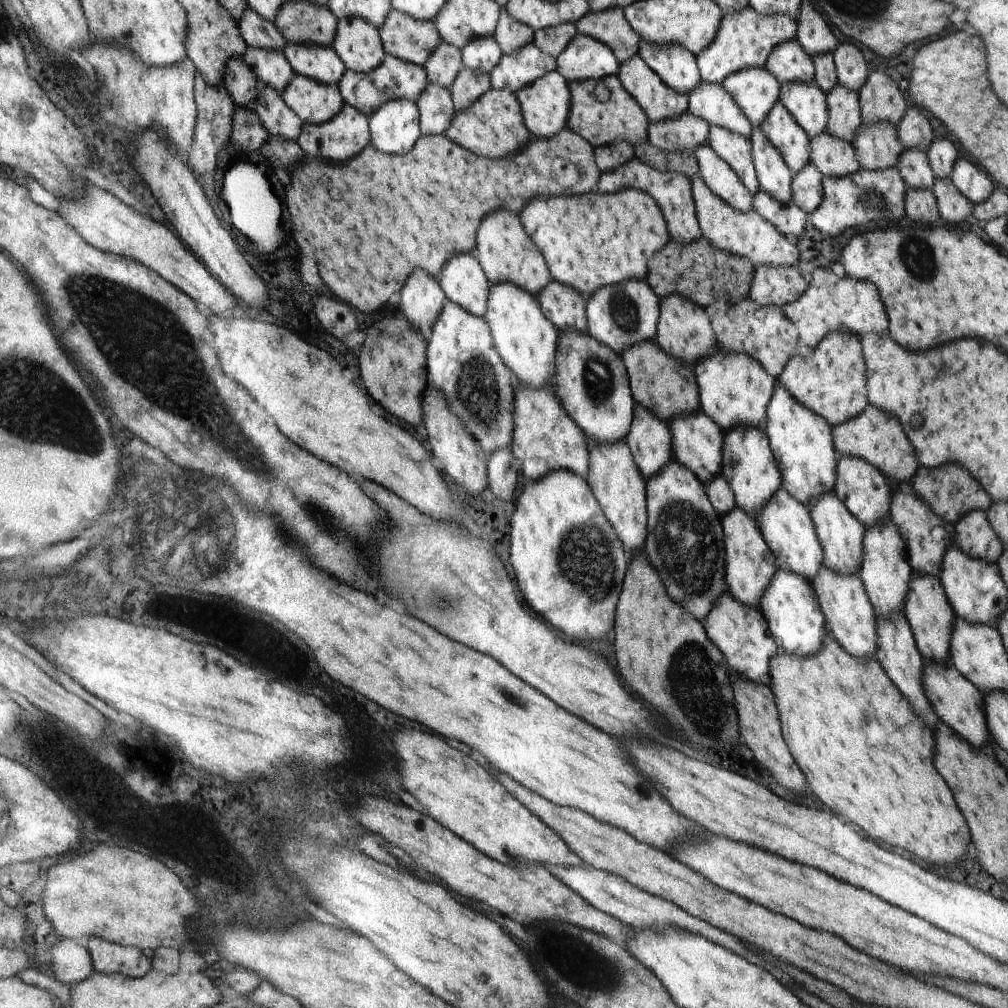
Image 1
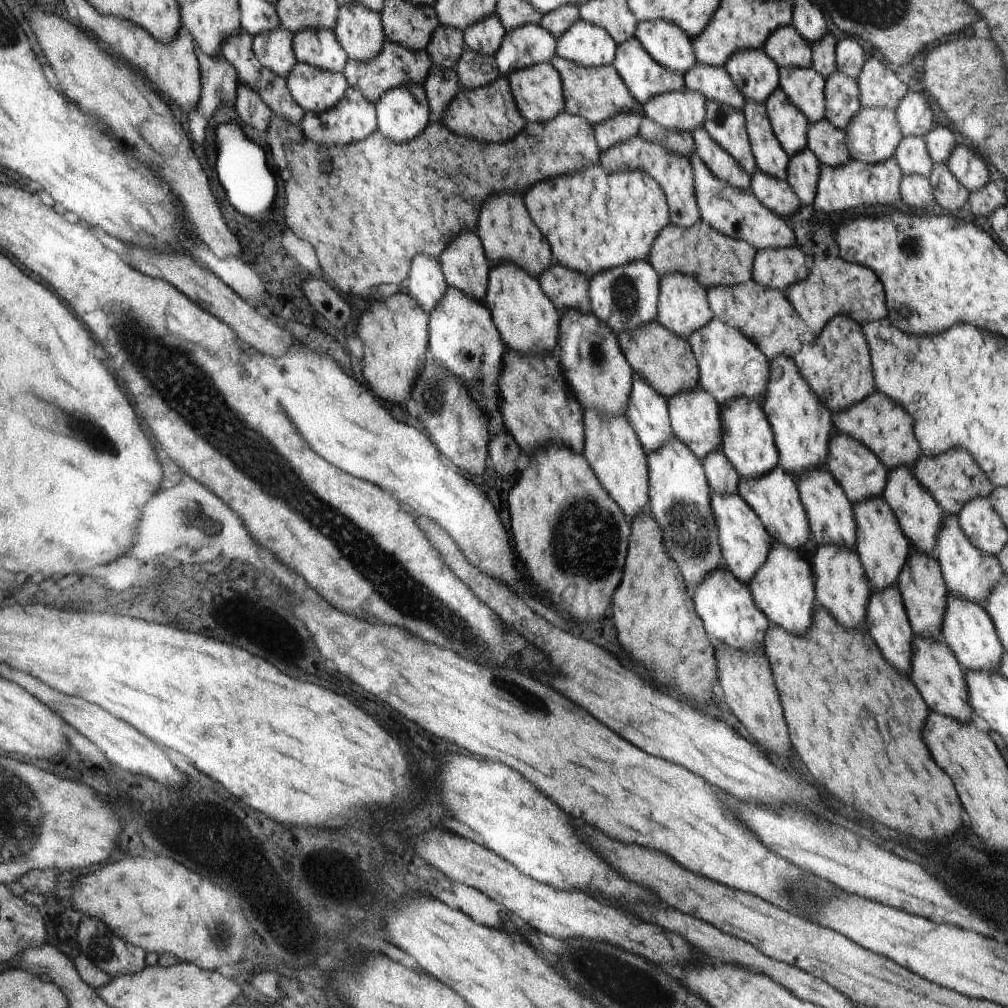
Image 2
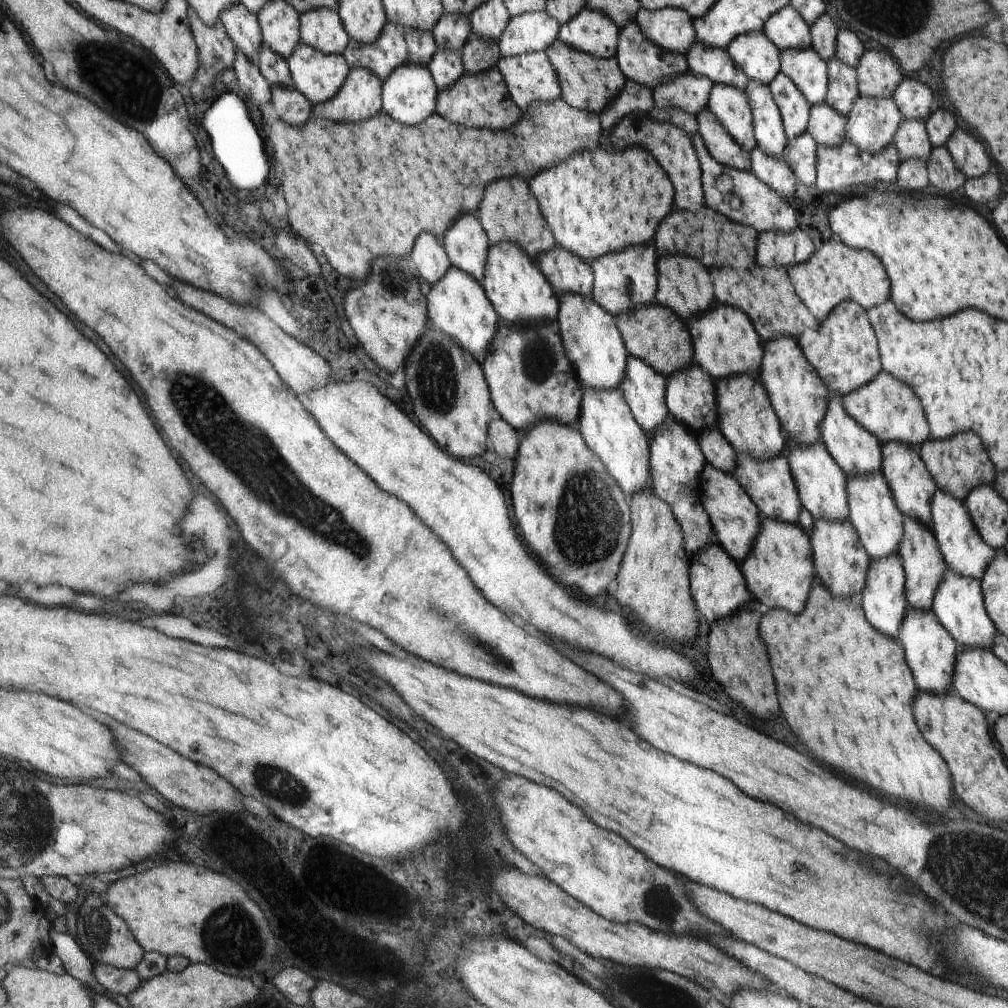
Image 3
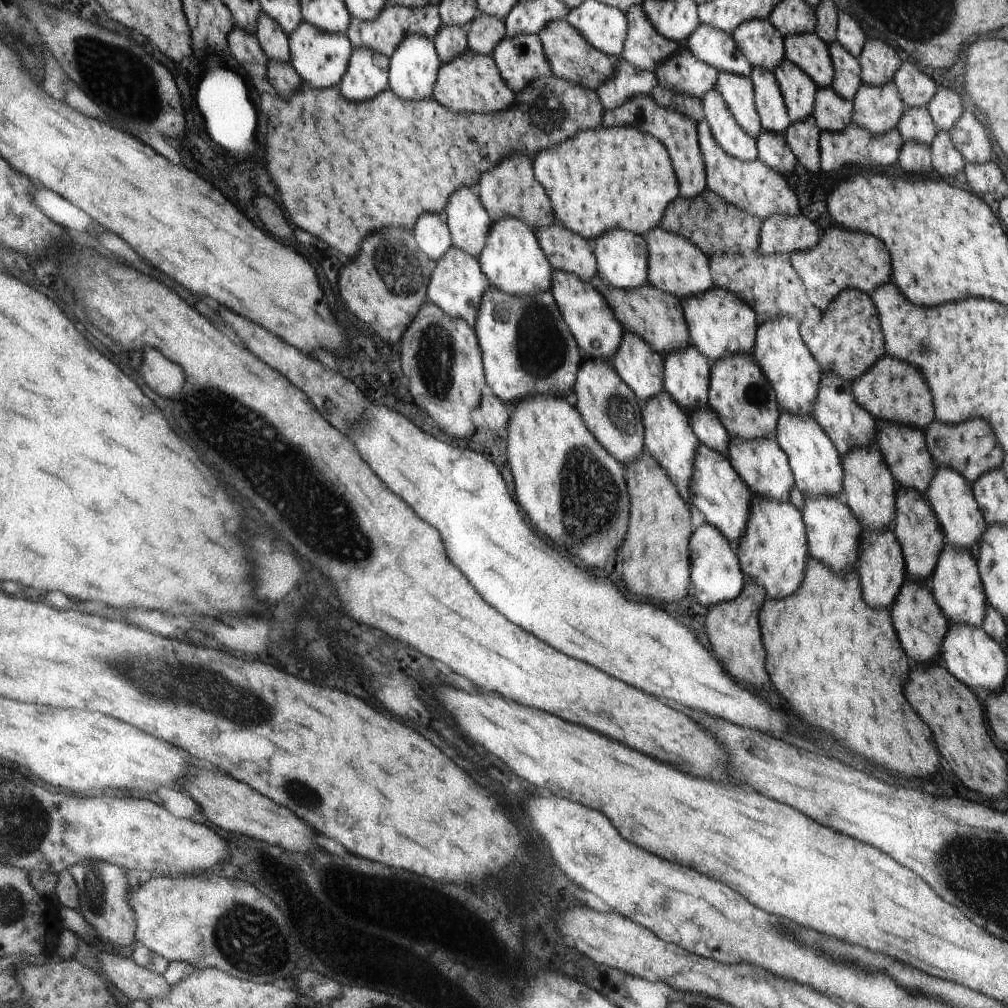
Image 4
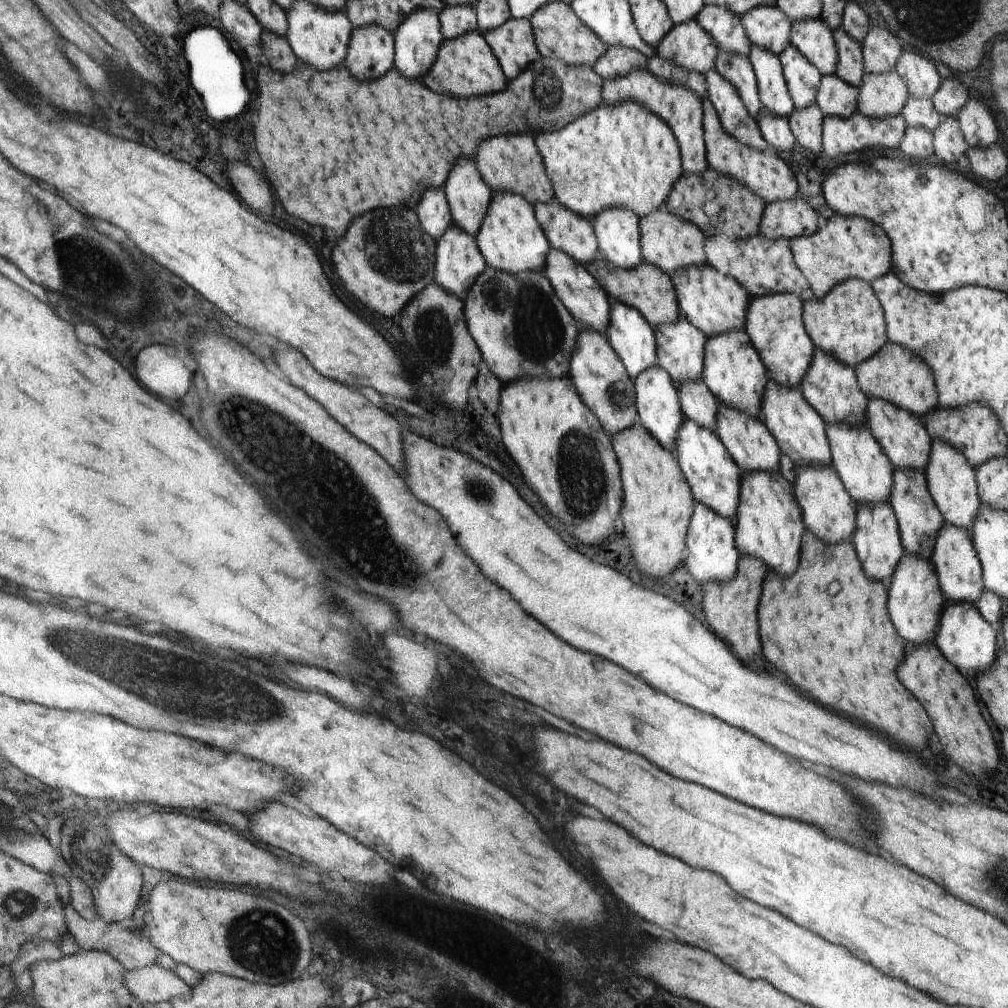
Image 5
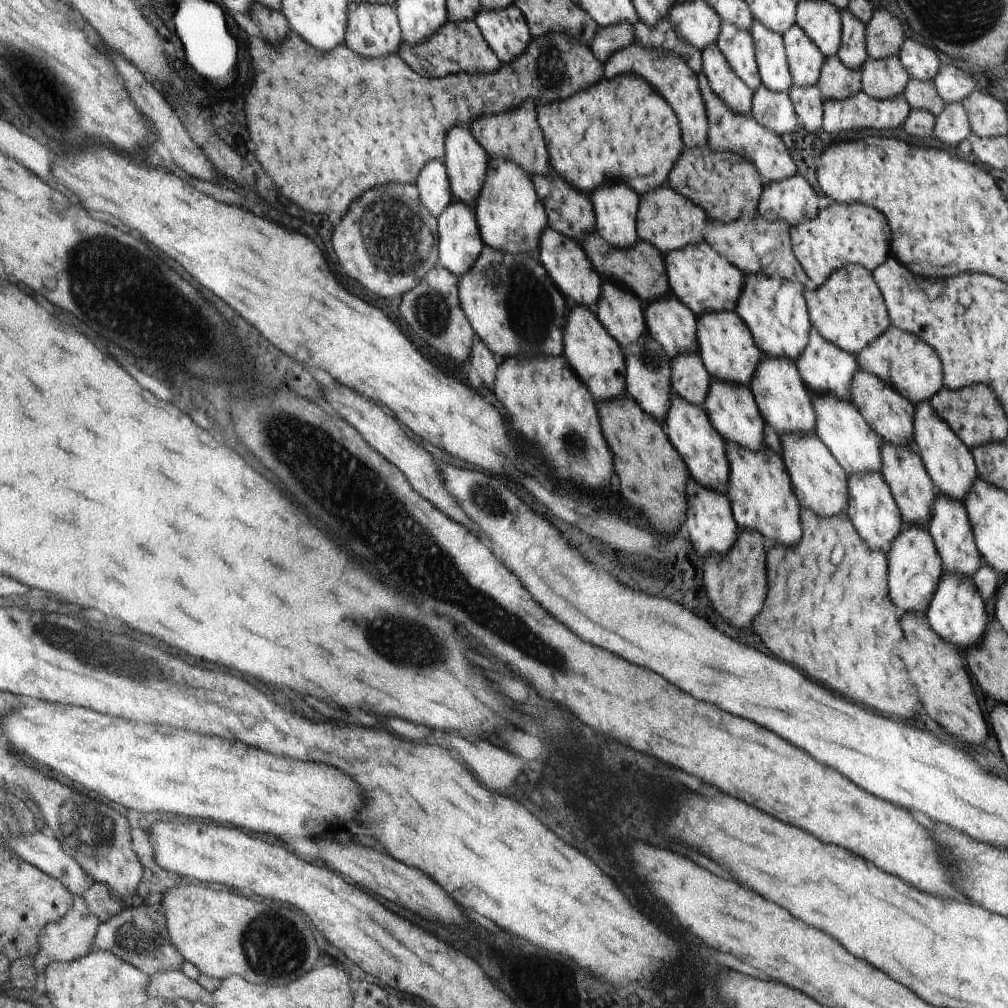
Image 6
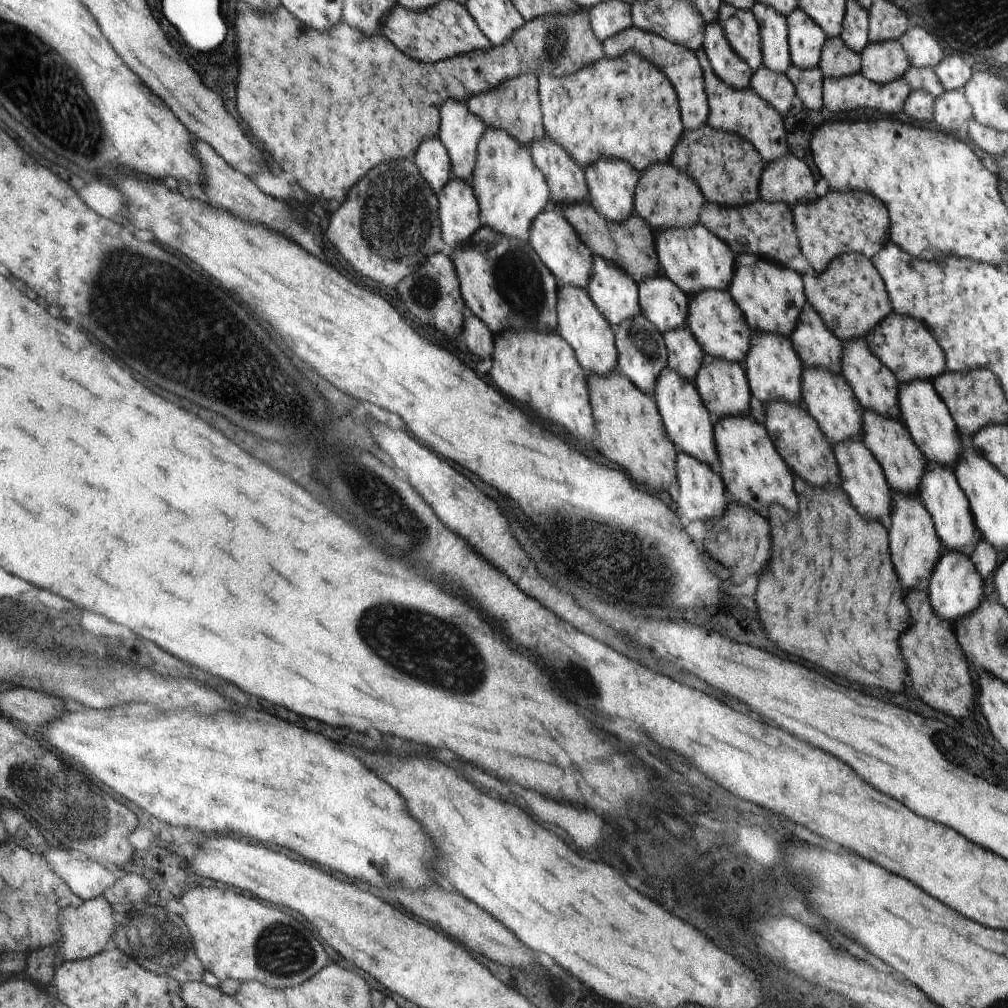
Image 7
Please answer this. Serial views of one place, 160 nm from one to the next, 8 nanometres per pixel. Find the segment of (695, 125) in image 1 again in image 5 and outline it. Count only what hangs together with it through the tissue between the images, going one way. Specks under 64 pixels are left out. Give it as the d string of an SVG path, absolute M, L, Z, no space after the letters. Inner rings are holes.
M696 18L673 26L657 44L656 50L674 64L705 76L708 70L715 68L718 48L712 36L698 26Z

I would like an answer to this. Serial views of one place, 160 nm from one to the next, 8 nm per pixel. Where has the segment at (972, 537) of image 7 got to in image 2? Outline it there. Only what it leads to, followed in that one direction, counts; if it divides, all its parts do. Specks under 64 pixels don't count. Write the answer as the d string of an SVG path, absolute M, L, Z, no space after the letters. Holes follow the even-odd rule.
M948 596L940 638L950 647L950 650L953 650L954 656L965 671L998 673L1000 659L1005 650L996 634L990 615L978 603L965 598Z

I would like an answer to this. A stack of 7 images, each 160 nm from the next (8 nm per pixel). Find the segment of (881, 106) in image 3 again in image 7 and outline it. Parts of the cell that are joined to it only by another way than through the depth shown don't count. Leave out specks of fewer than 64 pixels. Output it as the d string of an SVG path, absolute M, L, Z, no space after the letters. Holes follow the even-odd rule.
M899 39L869 42L860 52L859 72L878 84L889 83L904 77L912 66L901 44Z

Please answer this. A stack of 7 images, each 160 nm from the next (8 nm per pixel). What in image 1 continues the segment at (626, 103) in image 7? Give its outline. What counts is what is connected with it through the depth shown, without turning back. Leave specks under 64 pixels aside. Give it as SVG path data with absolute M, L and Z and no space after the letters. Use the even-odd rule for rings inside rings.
M636 187L600 194L590 190L578 196L534 197L519 212L521 221L545 258L550 258L554 280L578 286L586 299L606 284L626 278L645 279L654 253L671 239L663 212L656 201Z

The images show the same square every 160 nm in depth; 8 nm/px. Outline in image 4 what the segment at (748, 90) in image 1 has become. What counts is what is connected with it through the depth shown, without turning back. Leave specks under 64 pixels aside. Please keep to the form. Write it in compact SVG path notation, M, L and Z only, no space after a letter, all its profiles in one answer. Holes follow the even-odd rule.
M769 19L747 21L733 33L739 49L753 67L774 71L785 60L785 40Z

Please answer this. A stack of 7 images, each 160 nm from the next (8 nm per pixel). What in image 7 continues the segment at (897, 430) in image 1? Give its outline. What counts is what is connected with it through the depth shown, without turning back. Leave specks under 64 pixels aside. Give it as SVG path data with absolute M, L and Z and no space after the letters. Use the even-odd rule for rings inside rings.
M890 313L872 332L866 333L865 339L873 354L893 371L900 385L916 379L933 382L947 370L942 348L936 344L936 340L932 338L930 331L924 328L924 324L910 316Z

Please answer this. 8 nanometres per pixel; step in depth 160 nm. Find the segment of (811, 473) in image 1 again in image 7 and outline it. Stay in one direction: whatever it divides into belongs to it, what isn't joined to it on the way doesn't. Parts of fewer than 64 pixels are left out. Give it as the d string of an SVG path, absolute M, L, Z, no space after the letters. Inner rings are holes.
M750 253L736 255L736 272L728 291L743 310L752 331L785 337L796 328L801 310L808 304L802 274Z

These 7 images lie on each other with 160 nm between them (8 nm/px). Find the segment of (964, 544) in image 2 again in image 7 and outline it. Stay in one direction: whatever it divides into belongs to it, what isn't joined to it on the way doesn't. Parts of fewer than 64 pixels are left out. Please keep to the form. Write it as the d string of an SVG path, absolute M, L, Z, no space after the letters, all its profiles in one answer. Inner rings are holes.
M913 380L904 383L900 387L900 419L909 429L909 434L913 441L921 449L921 453L930 463L942 463L947 467L954 469L957 463L958 455L961 451L960 438L958 430L946 403L942 400L936 391L933 382L922 380Z

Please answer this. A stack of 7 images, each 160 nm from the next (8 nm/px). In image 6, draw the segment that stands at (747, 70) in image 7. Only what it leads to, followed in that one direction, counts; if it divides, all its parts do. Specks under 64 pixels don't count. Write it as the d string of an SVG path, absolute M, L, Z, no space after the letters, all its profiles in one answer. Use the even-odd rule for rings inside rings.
M716 44L702 49L703 71L714 94L726 103L734 114L750 114L753 109L753 91L728 66L725 56Z

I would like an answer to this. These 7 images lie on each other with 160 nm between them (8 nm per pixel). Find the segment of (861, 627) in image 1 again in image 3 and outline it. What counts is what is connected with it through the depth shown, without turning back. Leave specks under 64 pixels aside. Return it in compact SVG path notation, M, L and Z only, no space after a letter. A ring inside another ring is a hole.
M818 518L818 520L814 520L811 538L820 582L826 582L826 586L830 586L830 590L834 590L834 594L838 594L838 596L850 596L850 594L862 596L872 562L862 547L853 524L848 520L830 522L830 520Z

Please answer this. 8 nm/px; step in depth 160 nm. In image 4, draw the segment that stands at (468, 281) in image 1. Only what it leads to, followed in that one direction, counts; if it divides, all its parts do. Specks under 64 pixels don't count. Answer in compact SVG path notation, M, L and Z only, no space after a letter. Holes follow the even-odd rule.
M464 186L450 196L450 206L446 206L446 226L454 248L468 252L479 258L486 246L486 236L490 232L492 219L485 206L482 206L479 186Z

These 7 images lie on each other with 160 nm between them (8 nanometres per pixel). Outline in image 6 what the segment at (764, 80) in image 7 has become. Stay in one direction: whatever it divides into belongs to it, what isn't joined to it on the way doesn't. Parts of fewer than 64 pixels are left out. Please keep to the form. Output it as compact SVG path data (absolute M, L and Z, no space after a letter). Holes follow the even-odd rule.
M762 85L753 92L751 114L760 126L764 126L766 130L772 130L780 137L792 132L799 124L789 94L772 92Z

